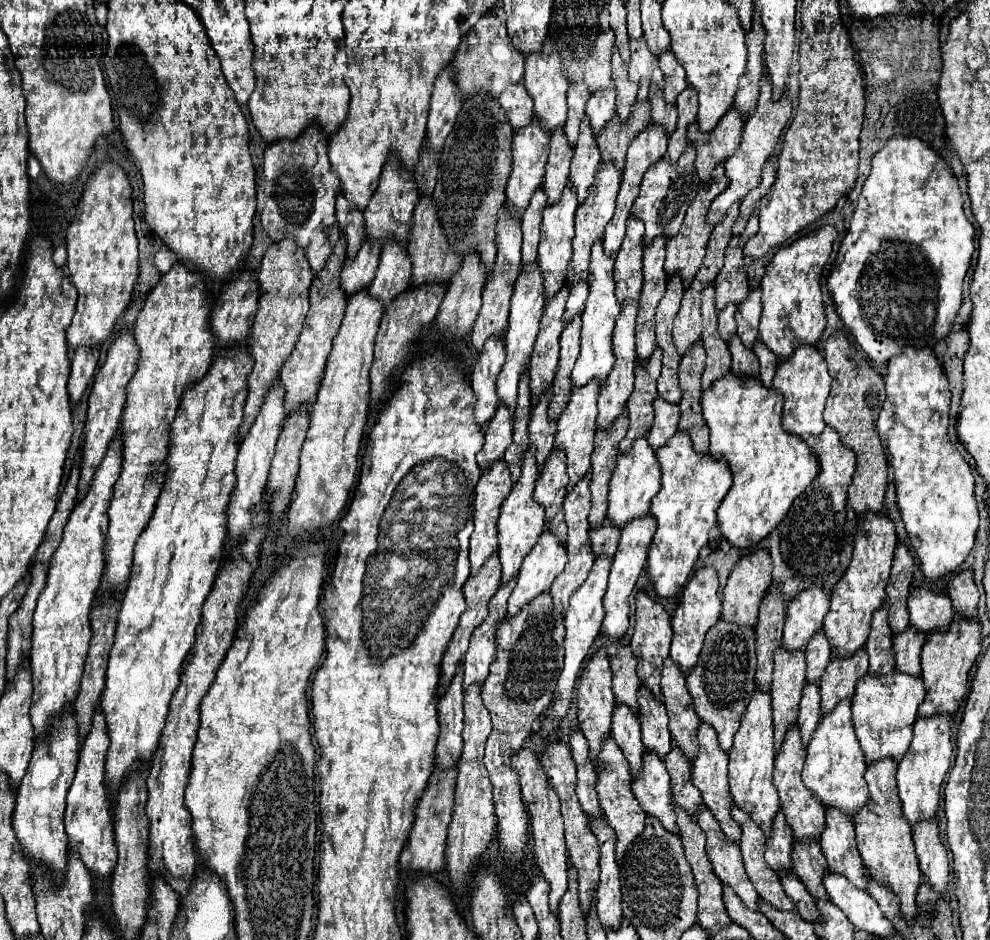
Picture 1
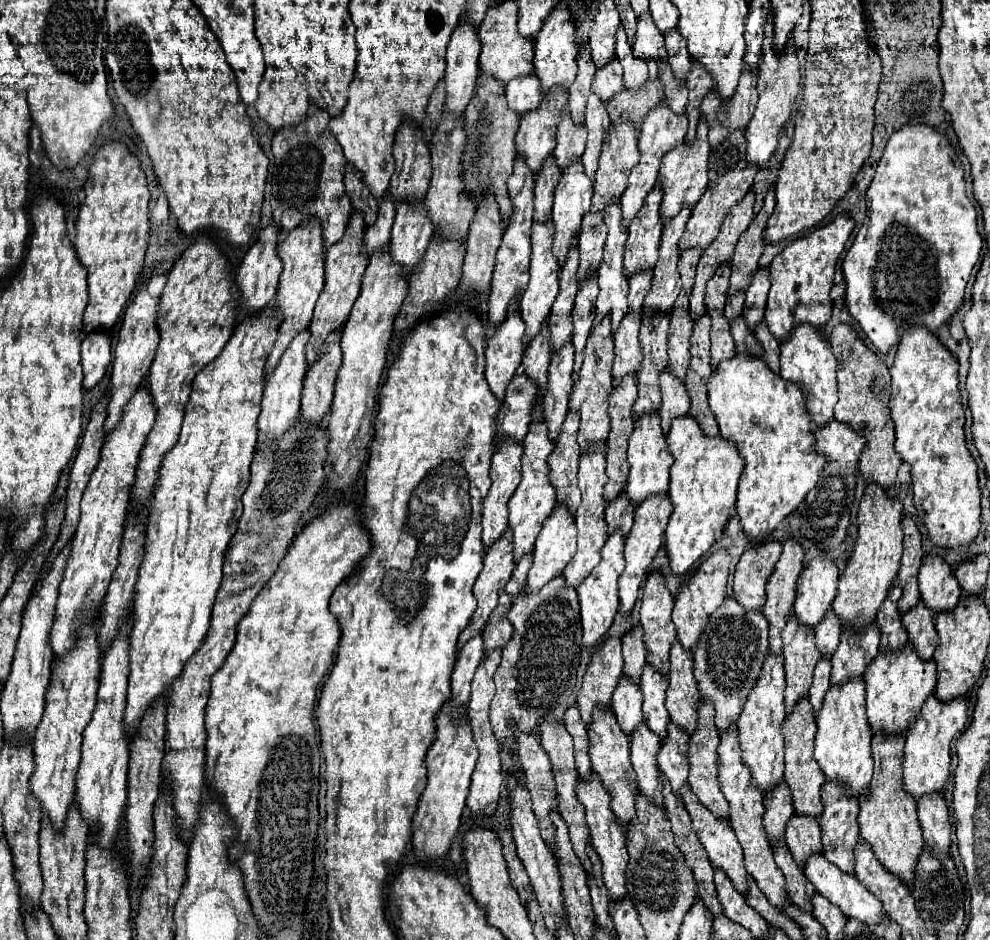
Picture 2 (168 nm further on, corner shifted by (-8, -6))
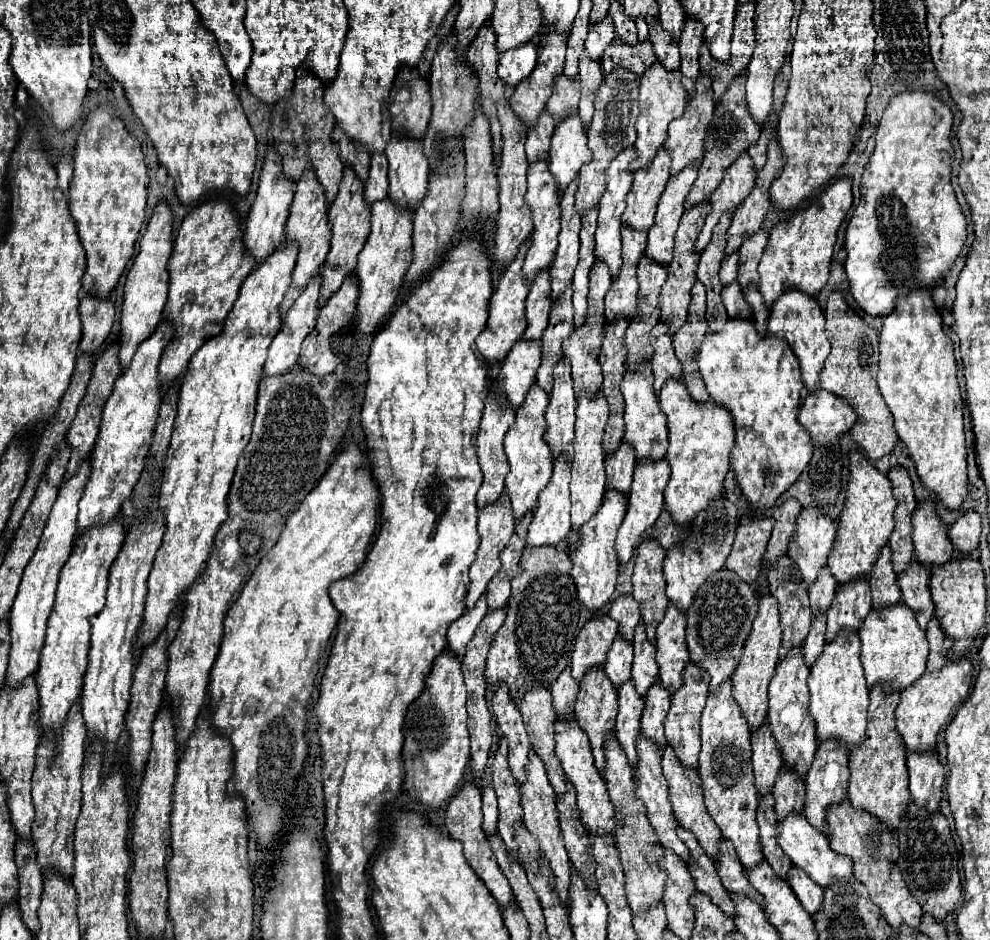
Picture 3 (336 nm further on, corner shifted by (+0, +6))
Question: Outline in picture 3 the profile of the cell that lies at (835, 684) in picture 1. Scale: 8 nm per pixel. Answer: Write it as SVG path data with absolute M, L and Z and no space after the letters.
M859 580L847 586L837 586L837 596L827 612L827 634L825 642L833 642L839 630L859 630L861 622L871 612L871 592L869 582Z

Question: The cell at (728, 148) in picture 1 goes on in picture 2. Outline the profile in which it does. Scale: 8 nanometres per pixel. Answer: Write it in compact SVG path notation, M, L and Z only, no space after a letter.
M745 68L739 78L739 86L729 100L721 100L717 90L709 90L709 94L703 98L701 114L707 118L711 126L709 142L713 148L721 144L721 140L729 136L733 130L747 128L757 104L757 78L757 70Z

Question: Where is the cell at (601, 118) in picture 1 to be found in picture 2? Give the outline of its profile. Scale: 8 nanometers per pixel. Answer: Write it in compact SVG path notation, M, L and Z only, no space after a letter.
M613 58L613 62L601 66L597 72L595 72L595 78L593 78L593 92L601 96L601 100L609 100L615 92L619 92L623 86L623 70L621 70L621 64L617 62L617 58Z

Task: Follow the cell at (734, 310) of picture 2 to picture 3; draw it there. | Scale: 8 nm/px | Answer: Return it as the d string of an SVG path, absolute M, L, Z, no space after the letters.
M733 254L733 258L725 258L719 270L719 280L723 286L729 286L731 282L735 282L737 278L737 264L739 264L739 256Z

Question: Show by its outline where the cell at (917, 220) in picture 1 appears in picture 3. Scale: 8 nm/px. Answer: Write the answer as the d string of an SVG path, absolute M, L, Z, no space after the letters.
M913 90L891 98L875 134L875 152L861 180L861 202L845 232L845 272L855 302L873 318L887 316L899 296L915 290L933 290L953 270L965 240L967 220L951 186L951 126L953 114L937 96Z

